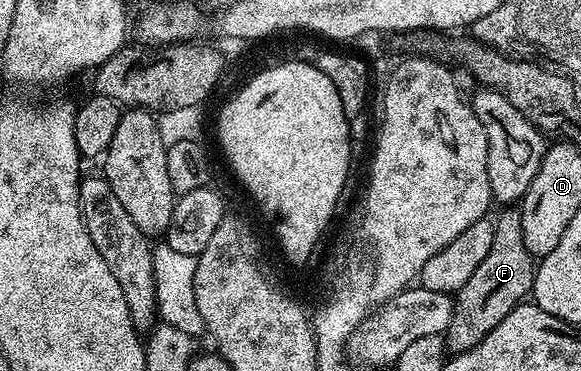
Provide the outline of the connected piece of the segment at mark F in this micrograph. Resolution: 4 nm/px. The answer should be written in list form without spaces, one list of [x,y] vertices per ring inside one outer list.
[[[507,207],[502,210],[499,218],[494,218],[493,247],[489,247],[489,255],[481,259],[481,267],[473,271],[473,276],[465,287],[454,294],[452,321],[445,332],[445,345],[448,350],[463,353],[467,349],[477,347],[509,311],[524,300],[523,297],[535,288],[536,258],[525,247],[521,235],[521,215],[519,209]]]

